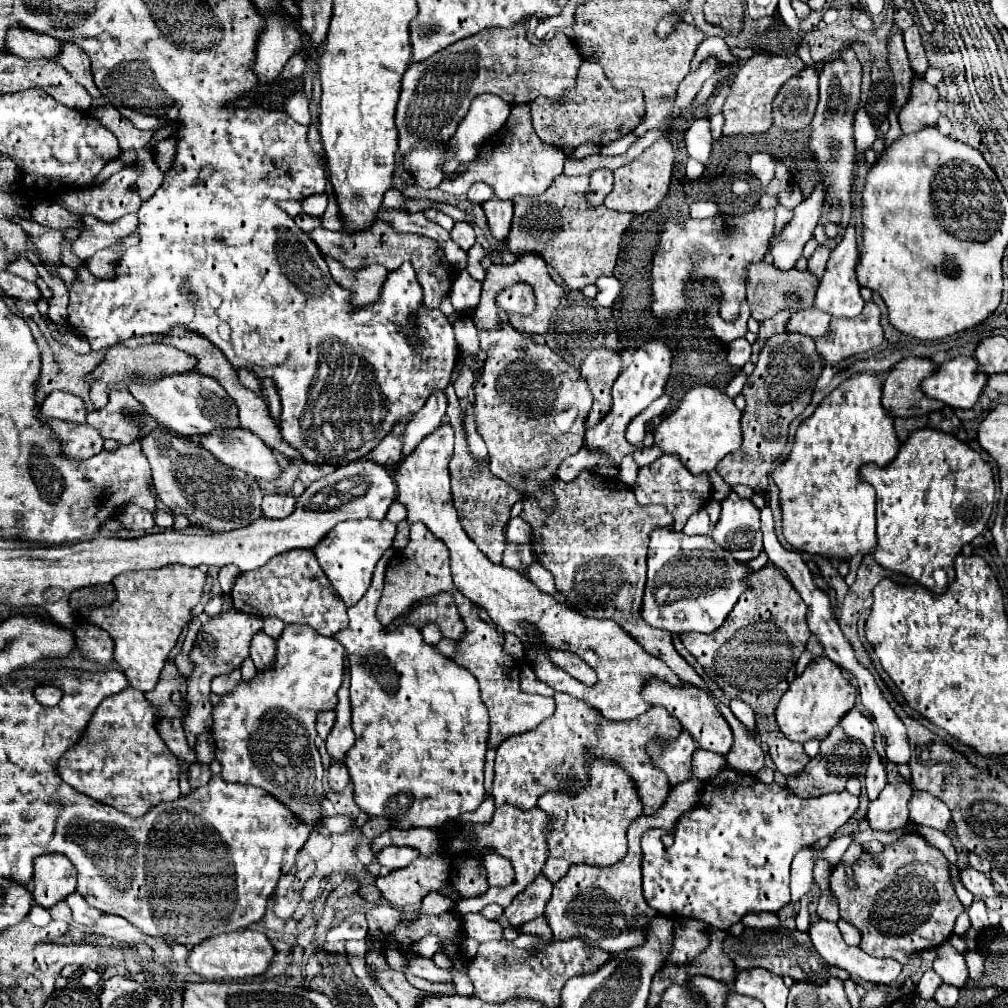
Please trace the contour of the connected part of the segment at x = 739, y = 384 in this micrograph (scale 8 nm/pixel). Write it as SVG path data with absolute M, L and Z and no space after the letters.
M741 370L741 372L729 382L729 386L725 388L725 394L727 394L729 398L735 398L735 396L741 392L741 388L743 388L745 382L747 382L747 374Z

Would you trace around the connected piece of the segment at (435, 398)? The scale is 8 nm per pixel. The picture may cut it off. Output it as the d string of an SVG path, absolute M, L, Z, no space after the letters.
M435 390L435 394L431 394L427 404L411 418L411 422L405 428L403 456L411 454L415 446L441 424L445 410L447 410L447 396L443 390Z

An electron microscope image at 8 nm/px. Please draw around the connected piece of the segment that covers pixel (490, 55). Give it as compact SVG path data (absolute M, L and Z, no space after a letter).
M529 18L513 28L481 30L407 68L395 114L401 154L451 138L477 94L491 92L499 94L509 104L525 104L537 96L559 98L565 90L575 86L581 60L569 38L565 34L555 34L551 40L537 46L527 40L527 22Z

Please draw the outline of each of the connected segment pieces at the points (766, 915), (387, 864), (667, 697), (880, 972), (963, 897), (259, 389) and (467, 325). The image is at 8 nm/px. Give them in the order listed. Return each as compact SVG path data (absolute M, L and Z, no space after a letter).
M751 912L743 916L741 924L745 928L775 928L779 926L779 918L773 912Z
M385 846L383 850L379 850L379 852L375 854L375 860L379 862L379 866L381 866L385 872L391 872L391 870L405 868L405 866L411 864L417 856L419 856L419 852L413 850L413 848Z
M649 680L649 684L643 690L643 698L653 706L665 706L681 722L683 730L687 730L687 734L691 734L691 738L695 738L699 748L711 750L719 756L725 756L727 750L731 750L731 742L733 742L731 728L729 728L727 720L723 718L723 714L717 710L715 702L701 688L695 688L689 684L685 684L683 688L675 688L665 682Z
M819 920L809 927L809 936L817 952L833 966L847 970L853 976L877 984L891 984L901 974L903 966L893 958L873 958L861 948L847 946L833 922Z
M951 868L951 880L953 880L953 886L955 886L957 897L963 904L964 908L969 907L974 900L974 896L969 892L969 890L965 890L963 884L957 882L957 870L955 870L955 868Z
M239 370L237 374L239 374L239 380L243 382L245 388L249 388L249 390L253 390L255 394L263 396L263 384L261 384L261 380L257 380L257 376L253 376L249 370L247 370L247 372L245 372L245 370L243 370L243 372Z
M457 318L453 328L455 328L455 340L457 340L461 352L475 354L479 350L479 340L477 340L475 324L469 318Z

